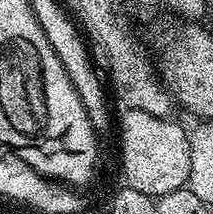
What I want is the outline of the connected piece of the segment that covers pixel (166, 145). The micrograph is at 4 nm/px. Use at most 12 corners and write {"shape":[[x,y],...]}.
{"shape":[[122,110],[124,186],[154,197],[186,186],[189,131]]}

